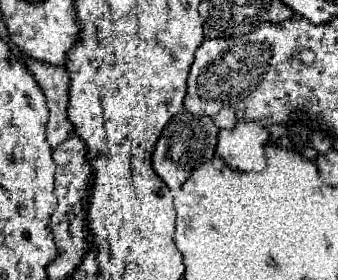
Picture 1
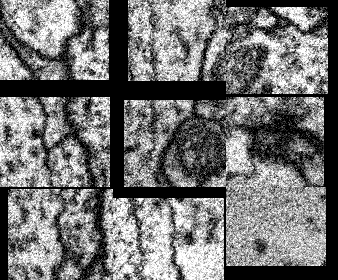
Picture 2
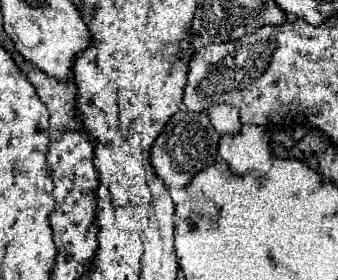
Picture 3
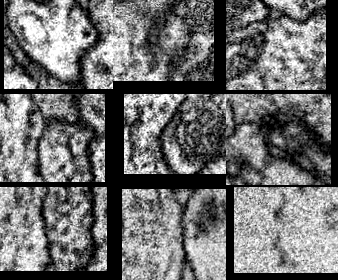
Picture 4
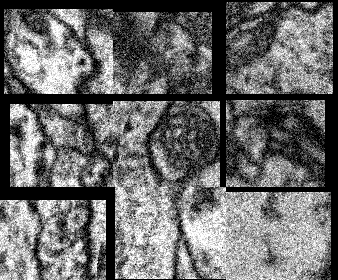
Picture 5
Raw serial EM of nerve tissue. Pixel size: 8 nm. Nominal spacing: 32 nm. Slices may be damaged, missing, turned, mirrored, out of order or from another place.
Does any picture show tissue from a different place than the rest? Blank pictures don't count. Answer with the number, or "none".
none

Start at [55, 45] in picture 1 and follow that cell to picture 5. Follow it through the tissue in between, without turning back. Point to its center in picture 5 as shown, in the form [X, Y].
[47, 58]

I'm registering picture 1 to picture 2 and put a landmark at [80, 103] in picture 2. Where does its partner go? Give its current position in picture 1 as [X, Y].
[84, 100]

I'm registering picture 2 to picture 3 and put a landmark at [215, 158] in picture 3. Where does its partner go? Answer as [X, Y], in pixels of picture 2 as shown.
[225, 164]

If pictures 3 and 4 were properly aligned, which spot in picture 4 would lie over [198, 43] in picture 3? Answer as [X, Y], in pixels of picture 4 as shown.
[186, 30]

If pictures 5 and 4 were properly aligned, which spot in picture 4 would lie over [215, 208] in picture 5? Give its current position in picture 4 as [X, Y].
[218, 227]

